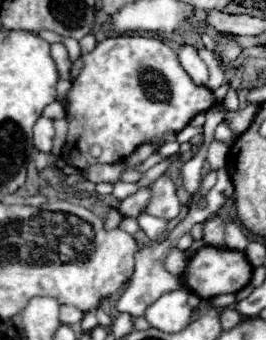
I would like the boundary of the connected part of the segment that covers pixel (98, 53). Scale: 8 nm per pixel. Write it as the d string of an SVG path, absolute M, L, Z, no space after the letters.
M143 35L107 37L83 57L81 75L73 81L67 93L69 135L63 147L63 157L77 167L123 161L141 143L153 143L167 131L181 131L197 113L205 113L213 105L213 93L207 87L193 85L191 77L185 73L185 69L181 69L177 53L163 41Z

